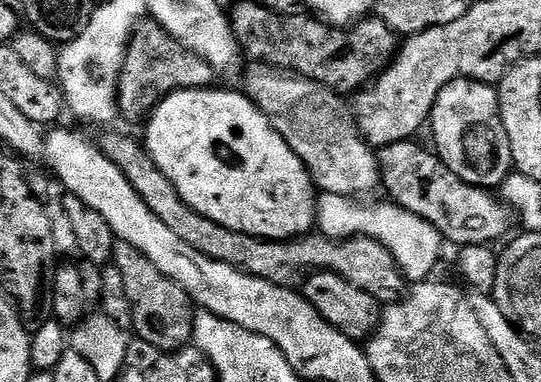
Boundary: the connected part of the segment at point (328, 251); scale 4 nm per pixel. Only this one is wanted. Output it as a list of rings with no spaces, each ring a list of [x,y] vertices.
[[[109,132],[102,140],[99,140],[99,147],[103,154],[107,154],[107,158],[111,158],[111,162],[115,162],[115,166],[119,166],[119,170],[123,170],[127,182],[131,182],[133,189],[149,203],[149,209],[159,218],[159,222],[163,222],[163,226],[167,226],[167,230],[171,230],[179,239],[187,242],[187,246],[199,250],[199,254],[207,254],[207,258],[227,262],[227,266],[235,266],[255,278],[275,282],[284,288],[293,288],[297,279],[298,283],[310,273],[334,272],[343,278],[347,278],[347,282],[351,282],[351,286],[359,286],[359,290],[367,290],[367,294],[374,296],[378,304],[382,306],[401,299],[406,291],[407,281],[405,275],[401,272],[401,267],[395,262],[395,258],[387,250],[387,246],[383,246],[371,238],[353,236],[350,240],[332,240],[320,234],[310,234],[287,241],[261,240],[257,236],[248,236],[242,232],[227,230],[223,226],[211,222],[211,218],[203,218],[203,214],[191,210],[191,206],[187,206],[187,202],[183,202],[179,198],[175,186],[167,178],[167,174],[163,174],[163,170],[159,170],[159,166],[155,166],[155,162],[149,156],[149,149],[145,147],[140,139],[132,140],[129,136],[120,136],[117,132]]]

